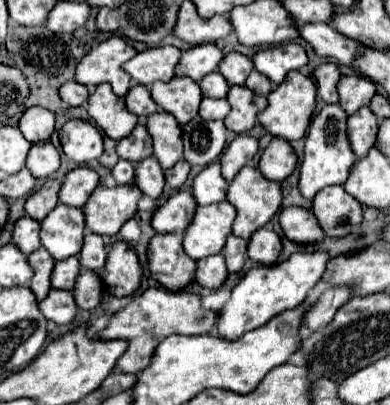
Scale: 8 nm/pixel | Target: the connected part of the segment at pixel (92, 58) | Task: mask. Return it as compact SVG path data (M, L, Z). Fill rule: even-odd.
M113 36L95 48L91 48L81 62L77 64L75 80L85 86L99 86L109 82L117 96L125 96L131 88L131 76L125 74L123 62L135 56L135 48L129 46L123 38Z

